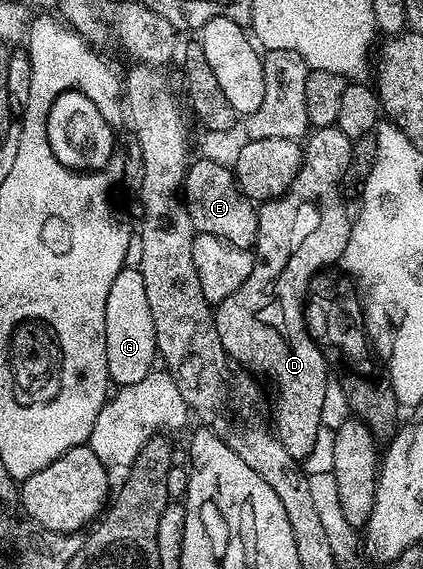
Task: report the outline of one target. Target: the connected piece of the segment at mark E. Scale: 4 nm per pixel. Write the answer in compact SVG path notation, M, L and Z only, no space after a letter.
M196 161L188 166L182 190L184 206L190 215L190 223L196 233L218 235L236 247L255 250L258 239L258 209L240 190L235 172L220 161Z

